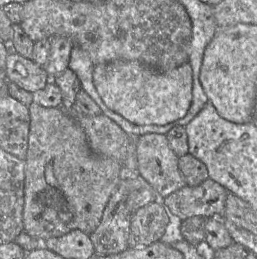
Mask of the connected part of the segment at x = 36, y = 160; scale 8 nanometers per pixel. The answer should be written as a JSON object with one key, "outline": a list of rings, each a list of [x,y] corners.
{"outline":[[[37,101],[28,108],[30,131],[25,160],[24,231],[41,241],[74,229],[90,235],[100,224],[109,198],[121,180],[122,165],[112,158],[95,154],[88,145],[84,130],[64,108],[44,107]]]}

